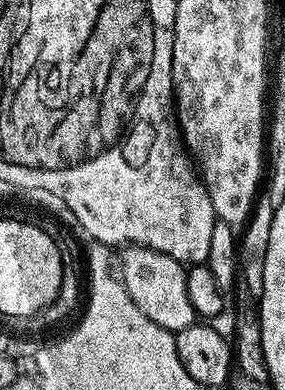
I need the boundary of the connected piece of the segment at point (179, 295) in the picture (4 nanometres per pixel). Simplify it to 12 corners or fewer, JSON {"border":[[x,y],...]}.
{"border":[[127,245],[120,277],[136,308],[171,332],[195,325],[187,267]]}

